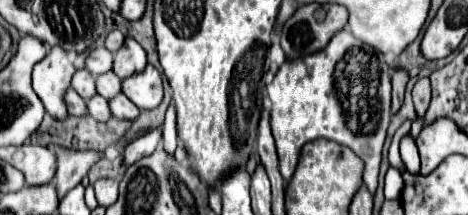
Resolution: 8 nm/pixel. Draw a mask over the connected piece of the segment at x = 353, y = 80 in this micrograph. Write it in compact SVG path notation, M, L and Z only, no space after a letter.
M340 30L322 52L284 62L268 86L268 96L272 100L272 136L286 184L298 166L302 146L326 138L356 150L366 162L364 184L372 196L376 194L382 148L390 124L390 72L378 50Z

